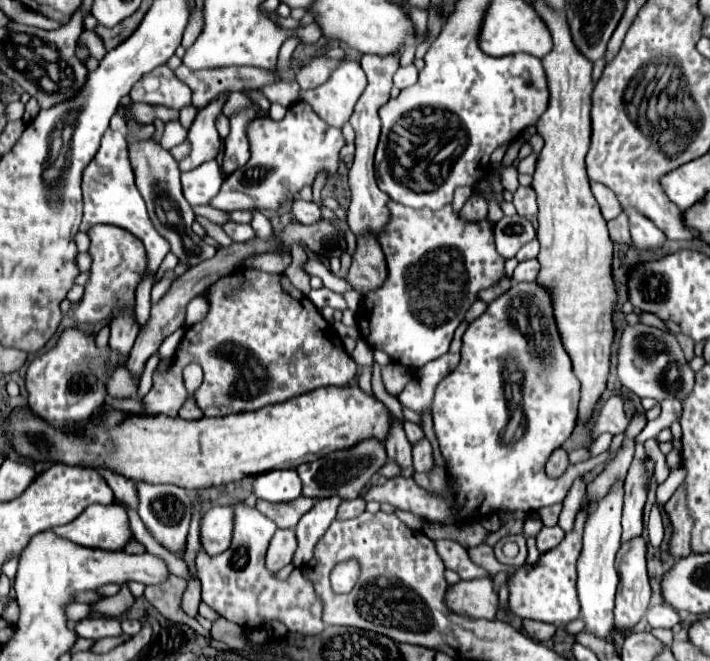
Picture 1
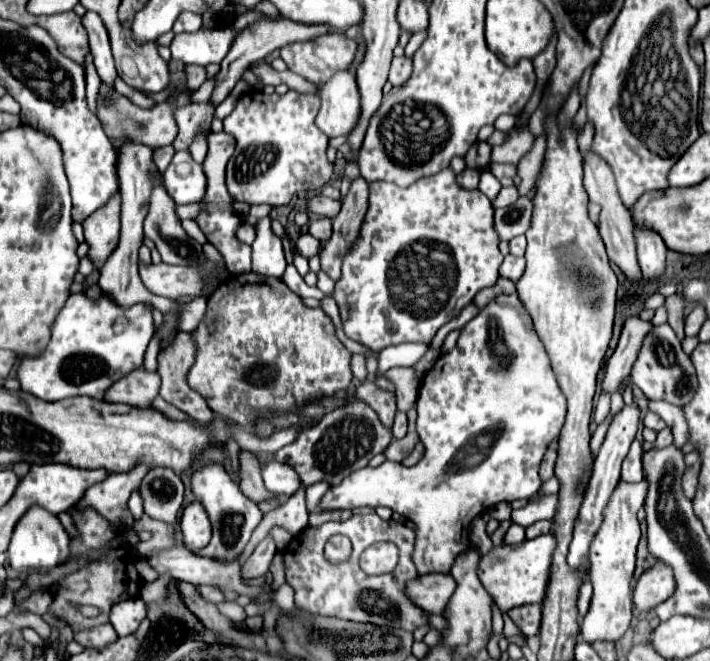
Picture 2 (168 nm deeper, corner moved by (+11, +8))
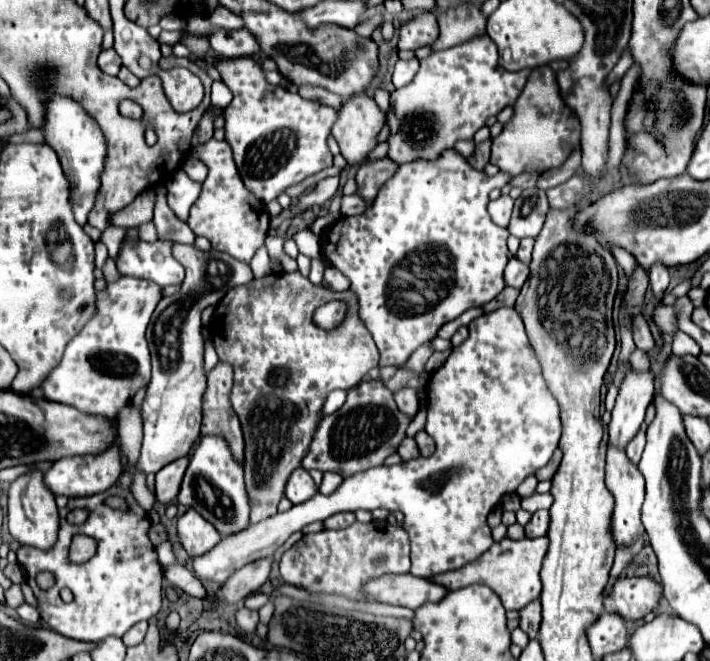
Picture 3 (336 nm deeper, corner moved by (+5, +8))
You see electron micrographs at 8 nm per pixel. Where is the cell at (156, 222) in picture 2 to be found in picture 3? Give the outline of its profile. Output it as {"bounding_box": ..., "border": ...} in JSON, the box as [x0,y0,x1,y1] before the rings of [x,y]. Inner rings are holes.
{"bounding_box":[116,243,254,489],"border":[[[174,243],[172,255],[186,269],[186,279],[178,293],[160,299],[146,331],[152,353],[152,379],[142,403],[144,441],[136,465],[126,465],[122,475],[118,477],[116,487],[120,489],[132,487],[132,471],[142,471],[144,475],[156,473],[168,463],[186,457],[196,439],[200,437],[202,395],[206,391],[206,377],[202,367],[204,341],[200,313],[206,307],[216,305],[230,287],[250,283],[250,279],[254,279],[246,263],[238,263],[238,259],[232,259],[230,255],[214,249],[206,253],[194,245]]]}

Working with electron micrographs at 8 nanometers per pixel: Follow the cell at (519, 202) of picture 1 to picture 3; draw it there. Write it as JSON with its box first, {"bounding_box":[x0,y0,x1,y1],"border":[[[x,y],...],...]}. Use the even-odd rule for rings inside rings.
{"bounding_box":[488,193,514,227],"border":[[[508,193],[500,195],[496,201],[490,201],[488,211],[490,211],[492,221],[496,225],[500,225],[500,227],[508,227],[508,221],[510,221],[510,215],[512,215],[512,207],[514,207],[514,199]]]}

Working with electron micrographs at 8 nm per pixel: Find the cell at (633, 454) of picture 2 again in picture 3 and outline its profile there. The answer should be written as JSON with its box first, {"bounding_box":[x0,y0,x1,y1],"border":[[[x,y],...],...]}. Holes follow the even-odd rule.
{"bounding_box":[626,431,646,465],"border":[[[640,431],[640,433],[628,443],[628,447],[626,447],[626,455],[628,455],[628,459],[630,459],[634,465],[640,461],[640,455],[642,455],[642,451],[644,451],[644,443],[646,443],[646,435],[644,435],[644,431]]]}

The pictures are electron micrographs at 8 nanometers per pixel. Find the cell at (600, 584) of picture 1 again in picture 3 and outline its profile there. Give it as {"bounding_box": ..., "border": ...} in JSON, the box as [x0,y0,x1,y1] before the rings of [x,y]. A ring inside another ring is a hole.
{"bounding_box":[608,371,654,449],"border":[[[626,371],[620,385],[620,393],[612,411],[612,421],[608,425],[608,443],[616,449],[626,449],[626,445],[640,431],[646,417],[646,407],[654,397],[654,375]]]}

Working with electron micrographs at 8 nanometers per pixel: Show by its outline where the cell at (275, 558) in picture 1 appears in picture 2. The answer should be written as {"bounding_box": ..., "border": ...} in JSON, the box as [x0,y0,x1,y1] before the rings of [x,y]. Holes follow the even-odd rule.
{"bounding_box":[242,537,276,579],"border":[[[264,537],[258,543],[258,547],[254,549],[254,553],[242,565],[242,577],[244,579],[254,579],[254,577],[264,575],[268,571],[270,563],[272,563],[274,553],[276,553],[276,545],[274,545],[272,537]]]}

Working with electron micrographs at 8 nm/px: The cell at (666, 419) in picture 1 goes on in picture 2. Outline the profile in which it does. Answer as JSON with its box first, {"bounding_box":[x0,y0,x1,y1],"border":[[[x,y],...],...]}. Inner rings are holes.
{"bounding_box":[648,401,688,447],"border":[[[650,401],[648,409],[658,413],[664,419],[664,423],[672,429],[672,437],[674,437],[676,447],[684,447],[688,443],[688,423],[686,423],[680,407],[666,403],[666,401]]]}

